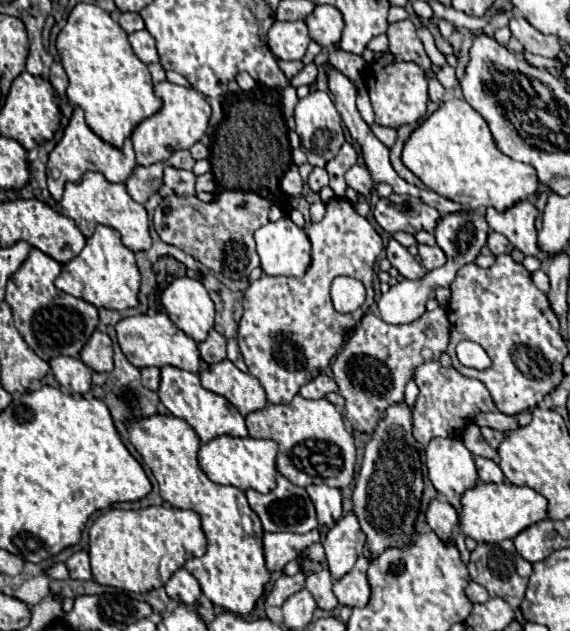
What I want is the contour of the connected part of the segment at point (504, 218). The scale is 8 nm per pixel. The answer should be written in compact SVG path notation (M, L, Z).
M530 200L518 202L506 212L496 212L494 208L486 210L486 222L490 230L504 234L514 248L518 248L524 256L534 256L540 262L546 262L550 254L540 250L538 246L538 230L534 220L538 218L538 210Z

